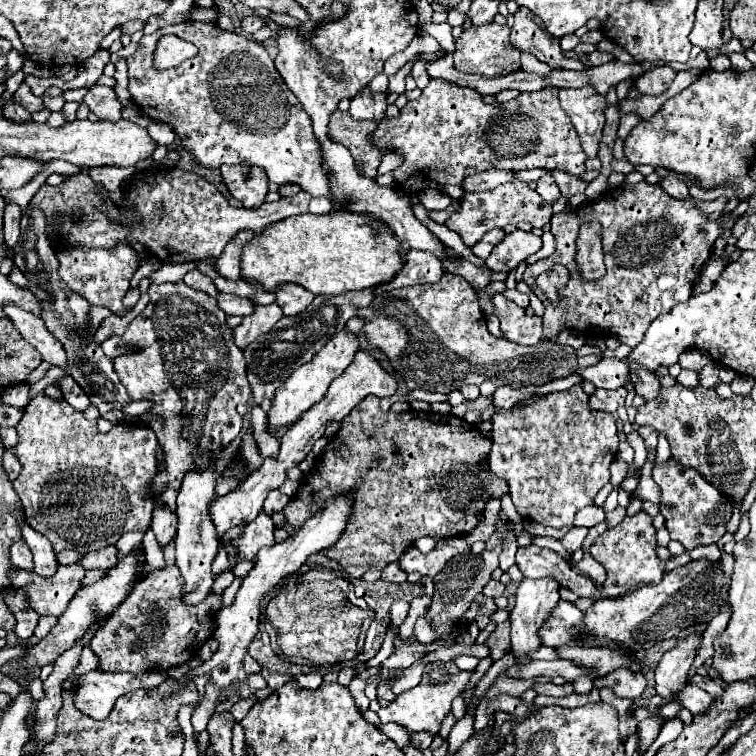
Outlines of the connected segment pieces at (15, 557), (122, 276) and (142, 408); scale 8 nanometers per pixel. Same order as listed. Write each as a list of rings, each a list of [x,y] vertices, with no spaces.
[[[19,540],[11,546],[11,564],[13,566],[33,566],[31,550],[23,540]]]
[[[119,244],[113,250],[61,248],[61,250],[57,250],[57,258],[59,258],[59,264],[61,264],[59,266],[59,276],[73,292],[87,298],[91,304],[109,308],[111,312],[115,312],[119,316],[129,312],[123,306],[123,296],[129,290],[129,280],[137,270],[137,252],[131,246]]]
[[[142,400],[131,402],[124,407],[123,413],[132,417],[139,417],[146,412],[152,406],[152,402],[149,400]]]

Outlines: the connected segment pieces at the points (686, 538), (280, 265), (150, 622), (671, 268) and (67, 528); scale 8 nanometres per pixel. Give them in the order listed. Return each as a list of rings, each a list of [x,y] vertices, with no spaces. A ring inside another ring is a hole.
[[[671,458],[659,468],[653,468],[653,480],[661,488],[659,508],[665,516],[665,528],[669,530],[671,538],[679,540],[687,550],[699,544],[713,544],[727,532],[735,504],[731,498],[727,500],[727,496],[717,490],[717,486],[711,486],[711,482],[707,482],[697,470],[683,468],[679,462],[675,462],[675,458]]]
[[[343,210],[325,216],[307,212],[279,220],[243,248],[241,274],[251,282],[259,282],[267,292],[285,282],[295,282],[313,294],[333,296],[385,284],[399,274],[405,256],[391,228],[383,226],[383,234],[375,234],[375,226],[383,226],[379,218],[371,218],[367,212]]]
[[[169,564],[161,570],[151,570],[143,582],[139,582],[135,586],[135,590],[131,590],[131,594],[127,596],[127,602],[123,602],[123,606],[119,606],[119,610],[115,610],[115,614],[111,614],[111,618],[107,618],[107,624],[103,624],[95,636],[89,642],[89,648],[97,654],[99,658],[99,668],[107,670],[107,672],[129,672],[129,674],[145,674],[147,670],[159,670],[159,672],[167,672],[169,668],[187,664],[189,660],[193,660],[199,652],[199,648],[213,636],[215,632],[215,612],[219,612],[221,608],[221,598],[223,594],[207,594],[205,602],[199,602],[197,606],[187,606],[183,602],[183,576],[179,574],[179,568]]]
[[[623,182],[621,186],[611,188],[597,202],[593,200],[593,202],[587,202],[575,210],[555,214],[551,218],[551,224],[553,224],[551,232],[553,232],[555,242],[557,242],[555,252],[545,260],[529,264],[527,270],[523,272],[523,282],[545,304],[545,314],[541,318],[543,320],[543,334],[547,338],[555,338],[563,330],[577,330],[583,334],[593,334],[593,338],[605,334],[605,336],[617,336],[623,344],[627,344],[631,348],[635,348],[643,340],[647,326],[659,314],[667,314],[675,304],[687,302],[687,298],[691,296],[691,288],[693,288],[699,272],[703,270],[703,264],[711,256],[711,248],[713,248],[717,236],[723,232],[723,228],[715,220],[709,220],[707,214],[699,212],[691,202],[677,200],[677,198],[669,196],[667,192],[663,192],[659,184],[647,184],[647,182],[639,182],[639,184],[625,184]],[[587,222],[599,222],[601,224],[601,242],[603,242],[607,272],[605,272],[605,276],[601,276],[597,280],[585,280],[581,276],[581,270],[579,270],[577,260],[575,260],[579,228]],[[557,262],[567,266],[567,270],[571,272],[571,280],[561,292],[563,302],[559,304],[559,308],[553,308],[547,302],[547,298],[541,294],[541,290],[535,286],[535,278],[541,272],[551,270],[553,264],[557,264]]]
[[[40,393],[25,408],[16,430],[18,442],[15,450],[23,468],[19,478],[13,482],[13,488],[23,502],[29,526],[49,538],[55,554],[63,550],[93,552],[115,544],[127,532],[145,530],[149,526],[153,502],[147,498],[147,482],[155,478],[157,470],[157,438],[149,426],[123,422],[101,434],[95,422],[85,420],[81,412]]]

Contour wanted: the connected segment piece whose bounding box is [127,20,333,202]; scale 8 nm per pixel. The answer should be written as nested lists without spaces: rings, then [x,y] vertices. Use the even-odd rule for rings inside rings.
[[[195,20],[167,26],[167,32],[187,42],[195,42],[199,54],[173,70],[157,72],[153,70],[151,60],[159,30],[144,35],[135,54],[127,58],[129,90],[137,106],[149,118],[173,126],[175,134],[181,136],[183,146],[207,168],[219,168],[221,164],[259,166],[265,170],[269,182],[295,182],[311,196],[327,196],[333,202],[329,180],[321,168],[319,142],[311,132],[311,120],[303,106],[299,106],[295,94],[287,90],[287,84],[275,70],[267,50],[251,38],[227,32],[217,24]],[[199,98],[203,98],[205,104],[203,116],[175,116],[183,114],[183,110],[187,110],[185,106],[191,106],[191,102]]]

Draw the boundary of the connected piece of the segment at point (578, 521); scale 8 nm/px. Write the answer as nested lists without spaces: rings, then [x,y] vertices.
[[[587,506],[583,508],[581,512],[577,512],[575,516],[575,526],[585,526],[585,528],[591,528],[599,522],[605,520],[605,510],[601,506]]]

